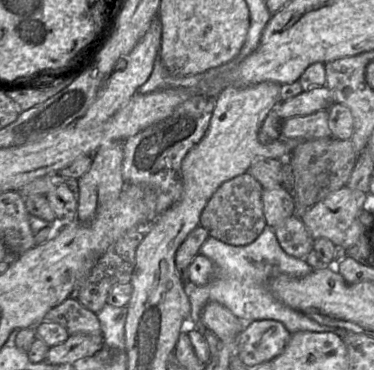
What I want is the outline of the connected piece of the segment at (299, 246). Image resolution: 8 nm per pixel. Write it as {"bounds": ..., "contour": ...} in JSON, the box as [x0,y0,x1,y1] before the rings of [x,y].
{"bounds":[274,214,313,260],"contour":[[[294,214],[274,228],[281,248],[290,256],[305,260],[313,247],[313,239],[301,217]]]}

